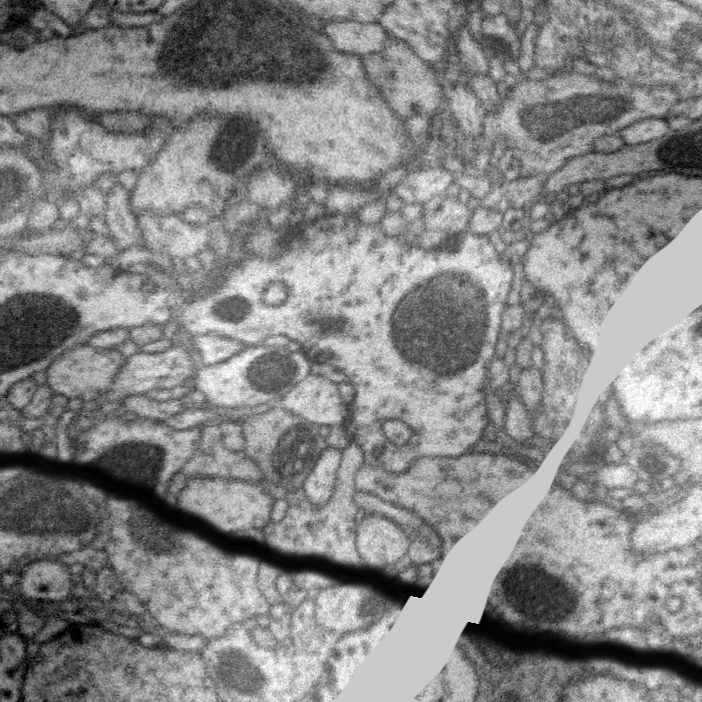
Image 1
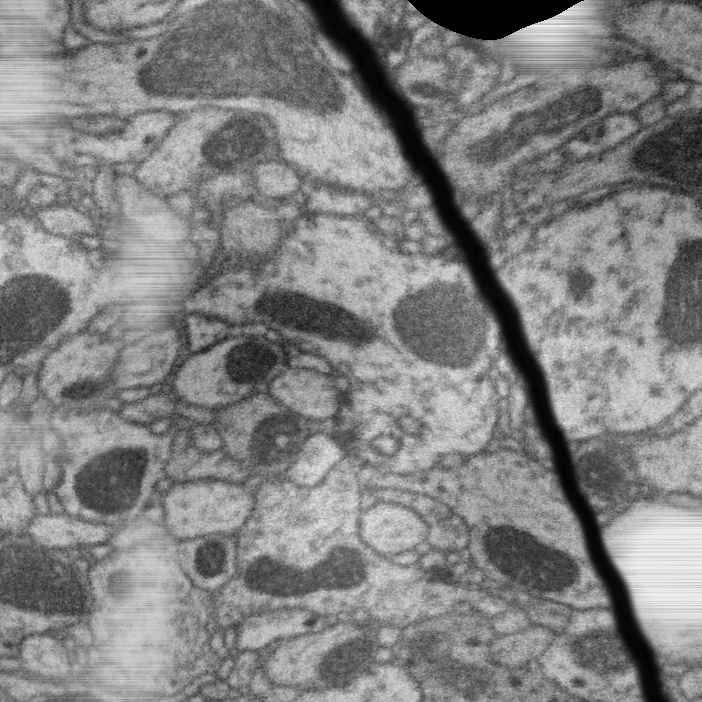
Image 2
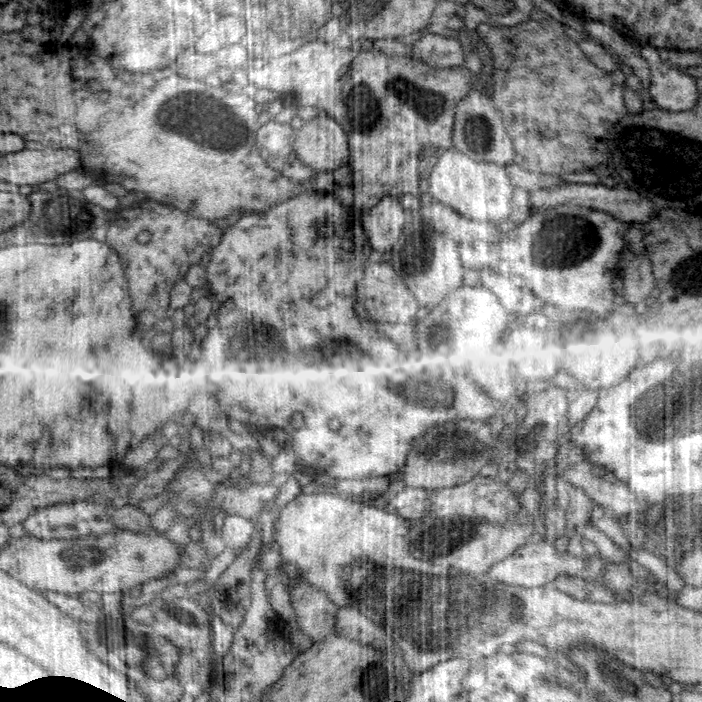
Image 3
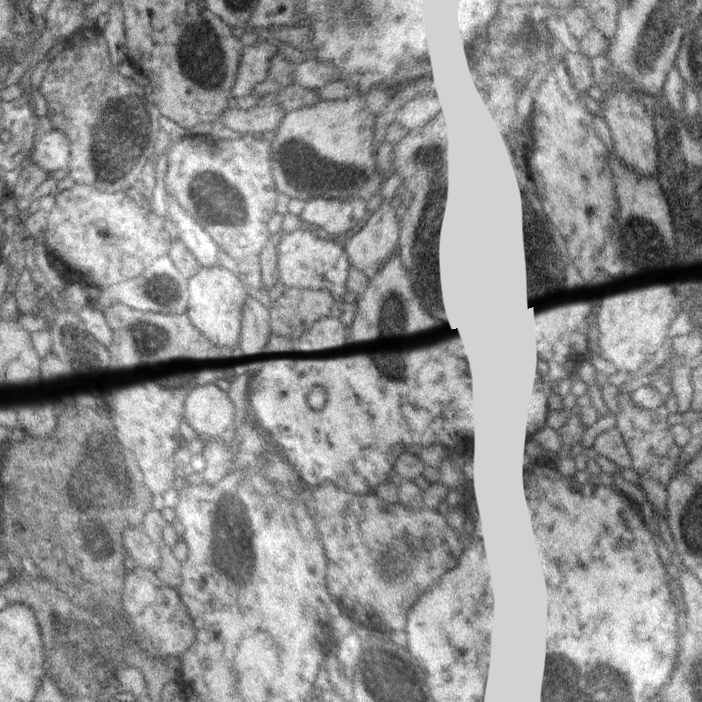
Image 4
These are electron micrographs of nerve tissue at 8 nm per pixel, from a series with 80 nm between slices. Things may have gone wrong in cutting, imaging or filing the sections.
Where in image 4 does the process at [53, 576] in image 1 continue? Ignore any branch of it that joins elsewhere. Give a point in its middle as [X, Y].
[51, 153]

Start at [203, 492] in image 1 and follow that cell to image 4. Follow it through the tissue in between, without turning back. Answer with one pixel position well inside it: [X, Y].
[216, 295]

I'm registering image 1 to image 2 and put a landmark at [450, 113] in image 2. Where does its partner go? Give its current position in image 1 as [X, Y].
[529, 78]

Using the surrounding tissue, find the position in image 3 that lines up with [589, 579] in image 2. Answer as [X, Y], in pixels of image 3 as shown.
[152, 102]

